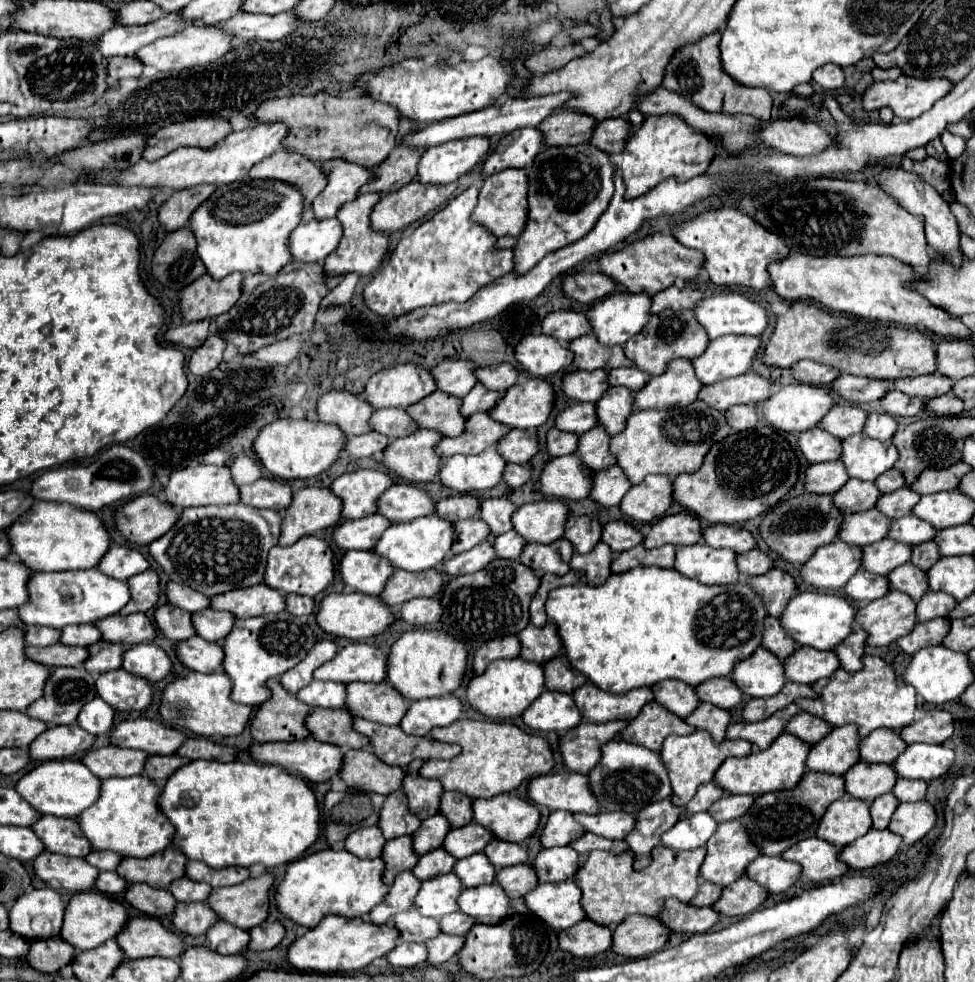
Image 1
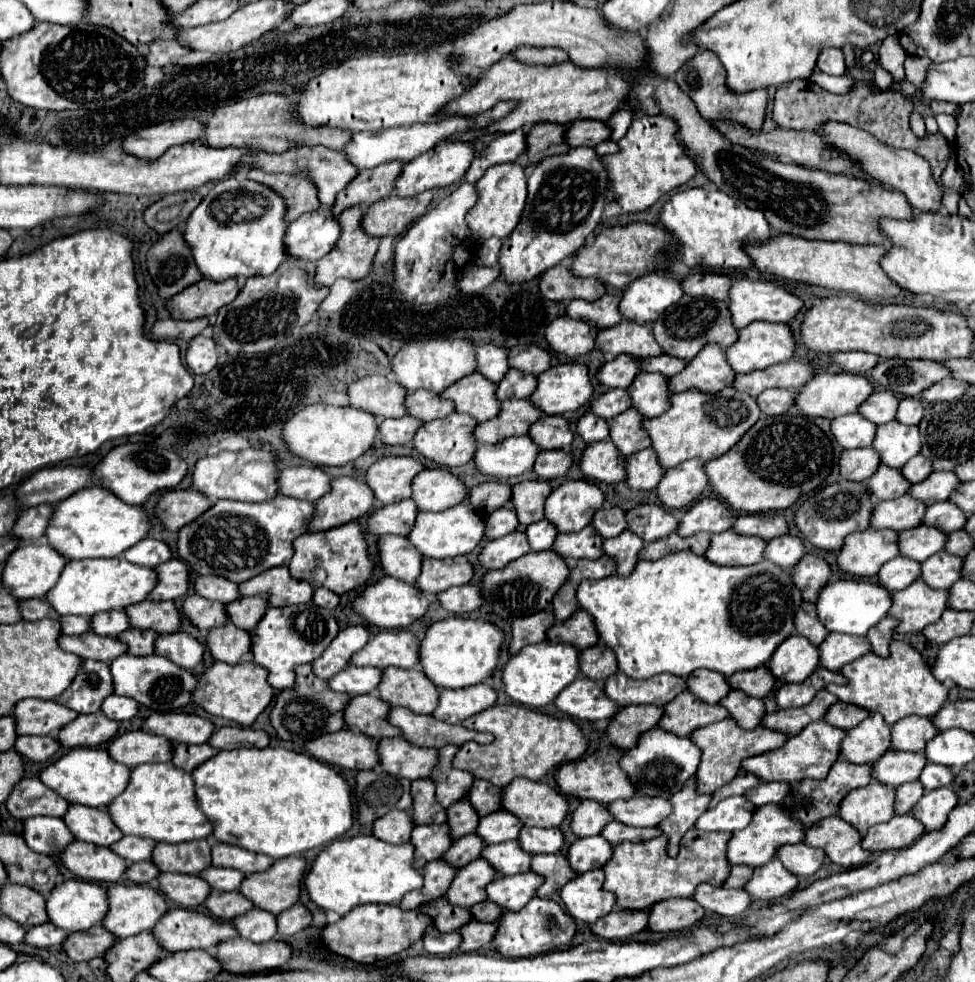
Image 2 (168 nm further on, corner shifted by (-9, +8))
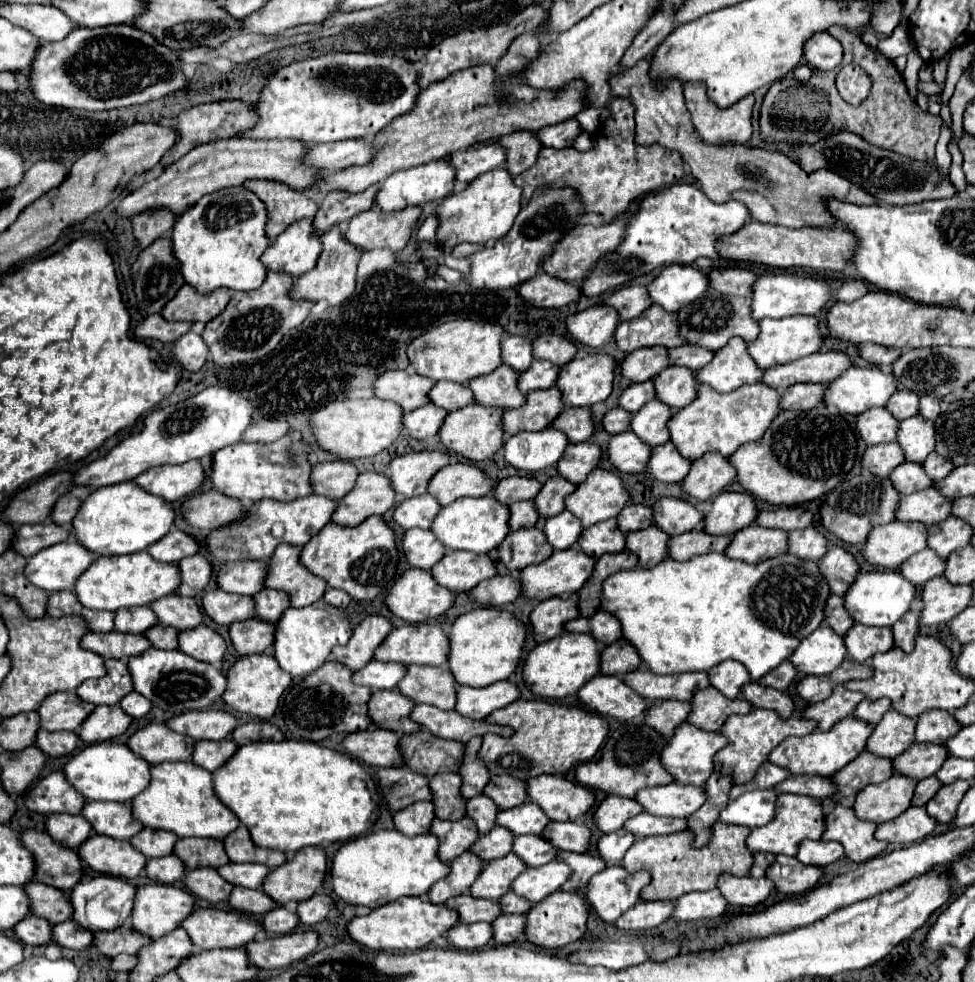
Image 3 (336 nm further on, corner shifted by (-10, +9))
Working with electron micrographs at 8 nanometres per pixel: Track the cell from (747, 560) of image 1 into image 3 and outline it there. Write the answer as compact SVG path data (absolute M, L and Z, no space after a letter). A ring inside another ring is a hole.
M808 527L802 531L790 533L790 549L788 553L802 557L804 561L818 561L828 551L828 539L816 527Z

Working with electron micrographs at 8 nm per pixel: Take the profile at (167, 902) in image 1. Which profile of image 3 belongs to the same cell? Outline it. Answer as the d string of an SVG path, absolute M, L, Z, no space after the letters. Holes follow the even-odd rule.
M200 867L188 871L184 883L192 895L210 903L226 901L234 889L234 885L230 885L214 867Z

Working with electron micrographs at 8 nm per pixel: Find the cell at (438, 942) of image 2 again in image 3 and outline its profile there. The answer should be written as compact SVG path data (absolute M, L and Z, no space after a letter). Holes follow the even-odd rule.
M458 923L456 927L450 929L448 939L458 949L474 951L474 949L482 949L482 947L492 943L494 929L490 923L474 923L474 925Z

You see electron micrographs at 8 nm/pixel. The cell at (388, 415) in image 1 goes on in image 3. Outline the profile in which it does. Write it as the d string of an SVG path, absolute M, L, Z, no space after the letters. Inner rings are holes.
M438 381L434 385L434 389L430 391L430 399L438 407L456 411L456 409L462 409L462 407L474 403L474 393L468 385L460 385L454 381Z

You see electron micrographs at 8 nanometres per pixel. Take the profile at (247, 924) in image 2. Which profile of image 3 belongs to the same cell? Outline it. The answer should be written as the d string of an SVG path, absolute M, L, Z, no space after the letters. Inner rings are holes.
M276 907L264 917L262 923L268 933L292 933L294 929L298 929L300 919L296 913L288 911L286 907Z

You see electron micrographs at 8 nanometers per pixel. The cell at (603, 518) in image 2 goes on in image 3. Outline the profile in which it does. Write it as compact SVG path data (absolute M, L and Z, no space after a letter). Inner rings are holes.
M626 505L626 509L622 509L622 513L618 515L618 527L624 533L632 533L632 531L640 531L646 529L654 523L654 513L652 507L648 505Z

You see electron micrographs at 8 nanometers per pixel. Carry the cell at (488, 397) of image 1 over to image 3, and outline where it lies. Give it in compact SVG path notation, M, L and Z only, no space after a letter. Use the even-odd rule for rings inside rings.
M534 361L534 365L520 375L518 387L522 387L524 393L536 391L536 389L548 389L556 383L558 371L560 367L552 365L550 361Z

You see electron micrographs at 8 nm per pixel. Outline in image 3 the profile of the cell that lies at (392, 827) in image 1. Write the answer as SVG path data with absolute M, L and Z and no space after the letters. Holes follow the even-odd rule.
M442 773L430 779L436 817L460 821L466 815L466 799L460 793L460 785L462 785L460 773Z

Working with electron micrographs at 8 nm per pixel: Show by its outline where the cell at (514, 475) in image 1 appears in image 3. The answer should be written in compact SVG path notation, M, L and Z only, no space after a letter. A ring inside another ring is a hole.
M584 441L584 443L574 443L570 449L566 449L562 461L558 461L558 473L568 479L578 483L584 483L588 473L598 465L602 457L602 449L596 443Z

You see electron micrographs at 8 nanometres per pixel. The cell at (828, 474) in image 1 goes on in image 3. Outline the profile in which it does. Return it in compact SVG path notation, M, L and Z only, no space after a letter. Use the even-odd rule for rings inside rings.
M882 443L866 449L862 457L862 467L878 477L888 477L904 461L906 457L898 443Z

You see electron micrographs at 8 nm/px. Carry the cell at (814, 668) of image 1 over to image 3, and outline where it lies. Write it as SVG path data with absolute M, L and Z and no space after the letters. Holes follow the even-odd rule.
M854 625L850 633L844 635L848 657L854 661L870 661L876 653L886 653L894 647L892 627L868 627Z

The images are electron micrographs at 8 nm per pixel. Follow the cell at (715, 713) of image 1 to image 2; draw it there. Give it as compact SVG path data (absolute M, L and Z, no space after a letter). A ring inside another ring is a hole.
M731 690L725 698L721 698L719 706L727 708L729 716L739 722L743 730L757 728L761 716L765 714L763 702L759 698L749 698L747 694L741 694L741 690Z

